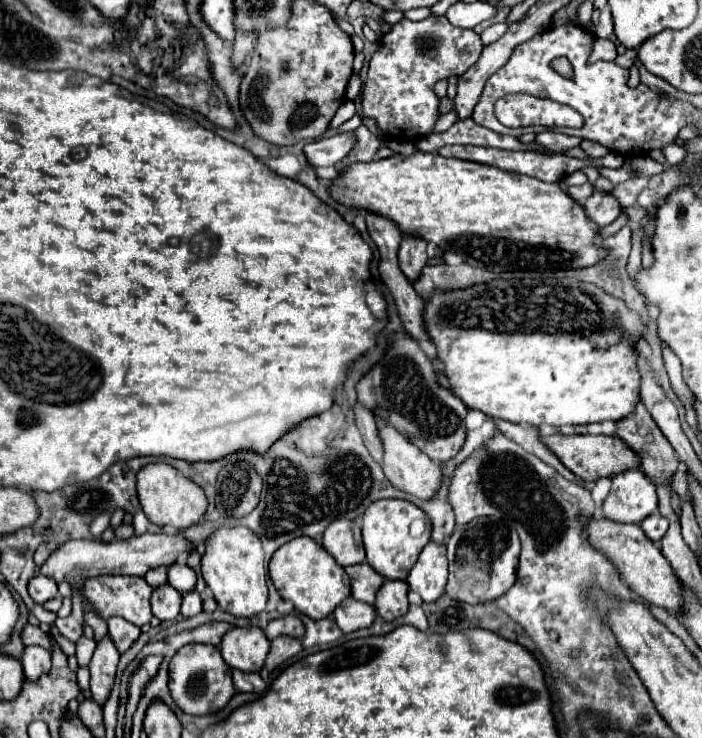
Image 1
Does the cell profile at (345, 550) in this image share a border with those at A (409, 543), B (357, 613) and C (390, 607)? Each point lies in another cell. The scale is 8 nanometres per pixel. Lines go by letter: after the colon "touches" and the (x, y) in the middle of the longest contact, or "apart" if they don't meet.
A: touches (362, 540)
B: apart
C: apart

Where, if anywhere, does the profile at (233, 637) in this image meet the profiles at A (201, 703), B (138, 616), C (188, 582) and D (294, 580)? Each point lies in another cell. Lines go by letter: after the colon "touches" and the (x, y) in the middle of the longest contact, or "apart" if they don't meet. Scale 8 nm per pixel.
A: touches (223, 659)
B: apart
C: apart
D: apart

